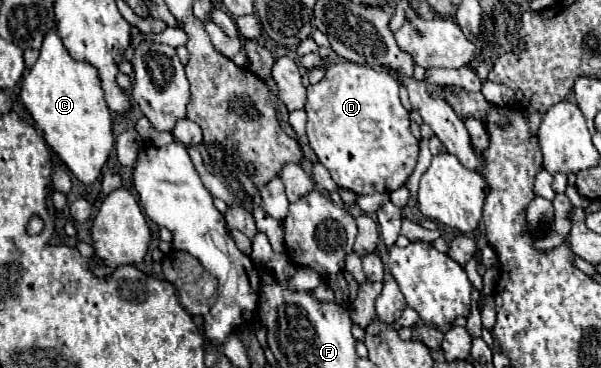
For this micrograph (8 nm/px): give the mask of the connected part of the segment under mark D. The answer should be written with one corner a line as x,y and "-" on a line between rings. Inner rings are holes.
335,63
327,67
327,75
307,87
307,139
315,151
319,163
329,169
333,181
357,195
391,193
405,185
407,177
415,169
419,143
411,135
409,111
399,101
399,83
387,71
375,71
369,65
359,63

